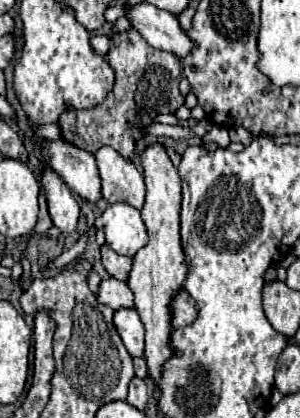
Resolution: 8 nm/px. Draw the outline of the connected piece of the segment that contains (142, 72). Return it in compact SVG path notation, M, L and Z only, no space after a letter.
M134 28L110 38L106 60L114 68L114 88L104 98L104 104L88 110L68 108L68 112L62 112L58 124L62 138L78 148L96 152L106 144L118 150L124 158L130 158L136 150L136 138L142 138L140 126L154 122L158 114L176 112L184 104L184 96L178 92L180 60L170 52L152 50Z

